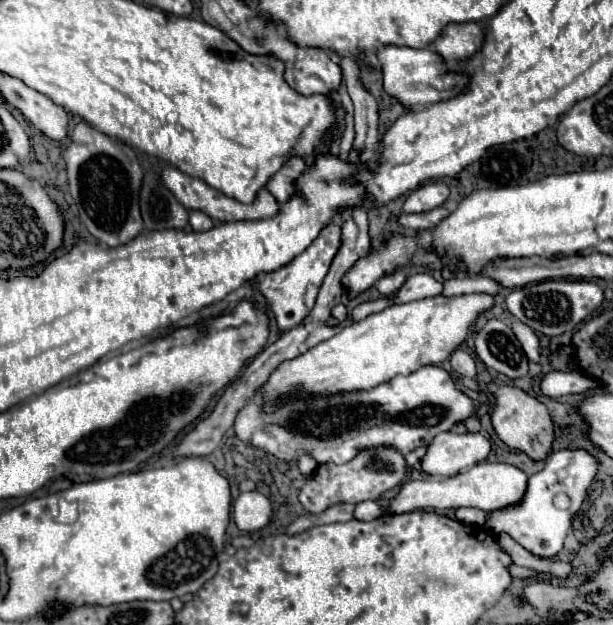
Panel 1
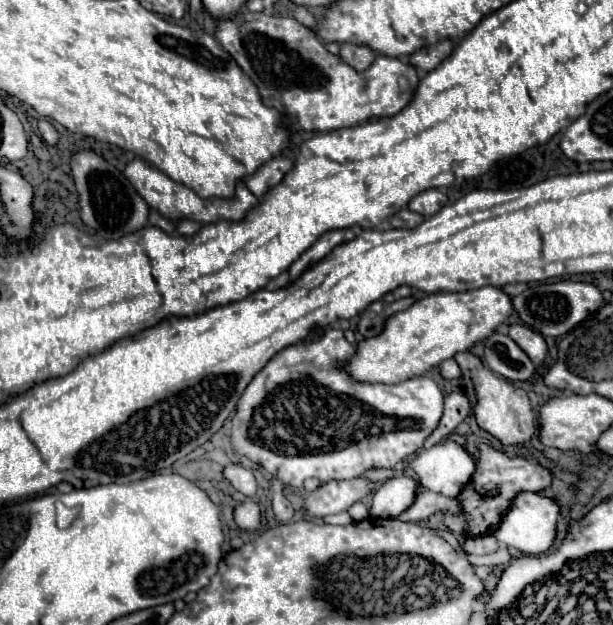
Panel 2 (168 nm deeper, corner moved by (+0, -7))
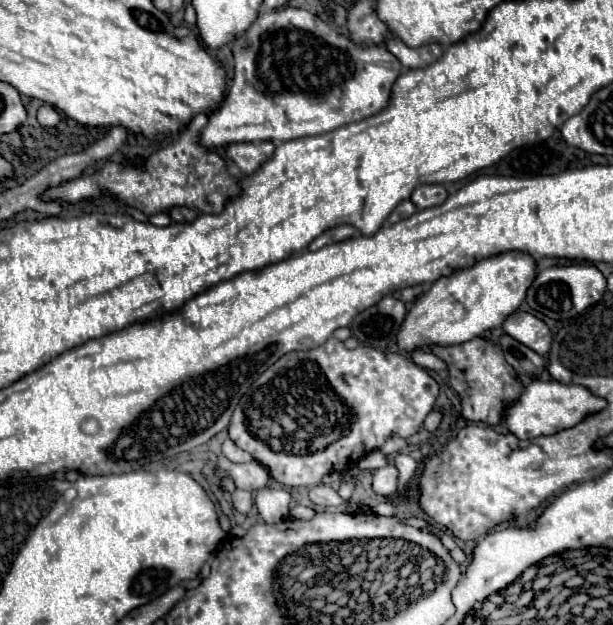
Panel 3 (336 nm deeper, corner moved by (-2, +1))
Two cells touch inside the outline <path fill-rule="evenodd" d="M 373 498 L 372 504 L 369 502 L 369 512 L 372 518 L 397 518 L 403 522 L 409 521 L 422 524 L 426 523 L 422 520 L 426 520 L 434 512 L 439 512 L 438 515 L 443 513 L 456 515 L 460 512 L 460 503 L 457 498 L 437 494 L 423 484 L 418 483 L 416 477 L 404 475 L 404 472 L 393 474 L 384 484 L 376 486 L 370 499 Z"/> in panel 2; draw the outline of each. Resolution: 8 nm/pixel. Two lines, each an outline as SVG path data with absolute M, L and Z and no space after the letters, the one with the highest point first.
M404 472L393 474L384 484L376 486L369 502L372 518L393 519L412 505L416 493L417 479L404 475Z
M417 483L414 502L404 512L401 512L397 516L397 519L403 522L409 521L422 524L426 523L422 520L426 520L434 512L439 512L438 515L442 515L443 513L456 515L460 512L460 503L457 498L437 494L426 488L423 484Z

